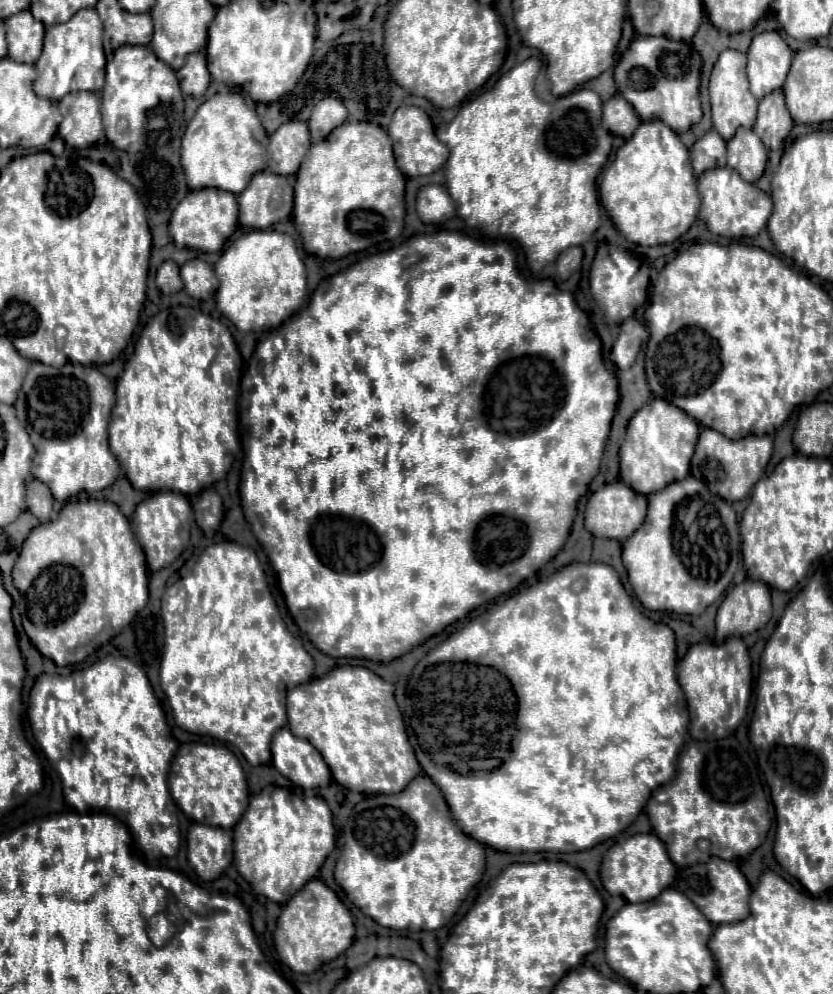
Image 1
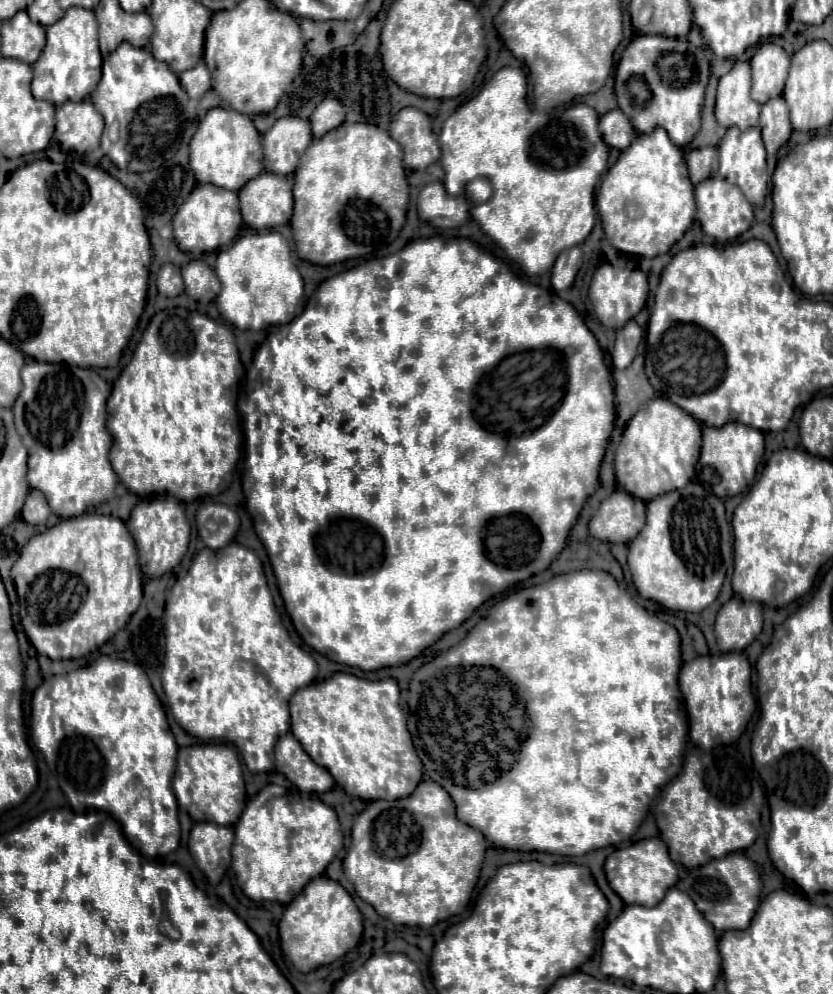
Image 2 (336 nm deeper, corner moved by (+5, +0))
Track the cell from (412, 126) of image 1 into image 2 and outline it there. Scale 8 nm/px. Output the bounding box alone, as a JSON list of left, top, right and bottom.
[389,108,439,170]

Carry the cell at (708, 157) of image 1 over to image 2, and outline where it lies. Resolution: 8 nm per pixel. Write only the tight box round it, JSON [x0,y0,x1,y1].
[687,146,719,184]

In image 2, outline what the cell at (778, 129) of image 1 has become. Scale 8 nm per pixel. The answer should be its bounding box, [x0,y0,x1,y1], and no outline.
[761,98,793,164]

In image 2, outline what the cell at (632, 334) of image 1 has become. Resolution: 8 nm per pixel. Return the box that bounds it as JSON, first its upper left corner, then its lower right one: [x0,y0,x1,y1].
[613,320,641,370]

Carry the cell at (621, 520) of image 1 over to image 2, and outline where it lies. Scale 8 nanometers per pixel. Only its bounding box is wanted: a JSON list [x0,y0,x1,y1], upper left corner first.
[589,490,645,544]

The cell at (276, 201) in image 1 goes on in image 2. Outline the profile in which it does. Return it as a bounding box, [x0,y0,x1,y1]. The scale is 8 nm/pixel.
[239,172,293,230]

